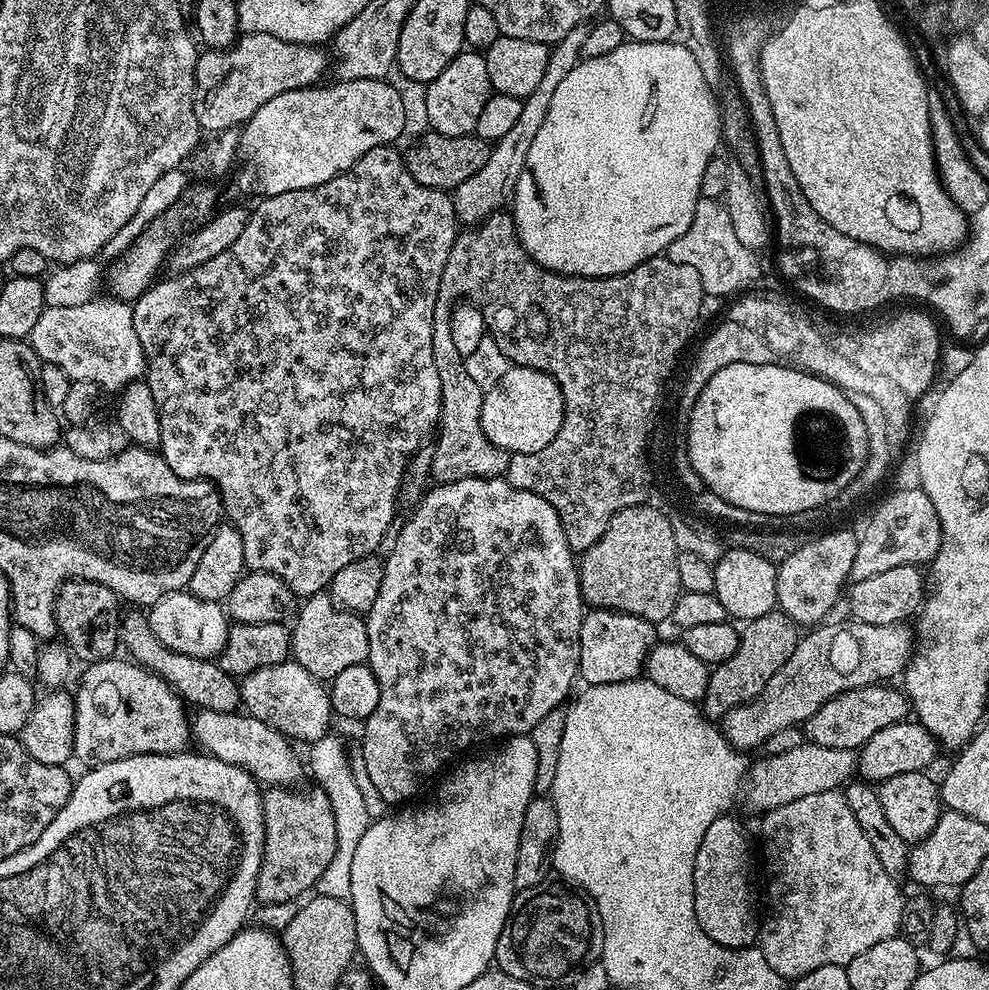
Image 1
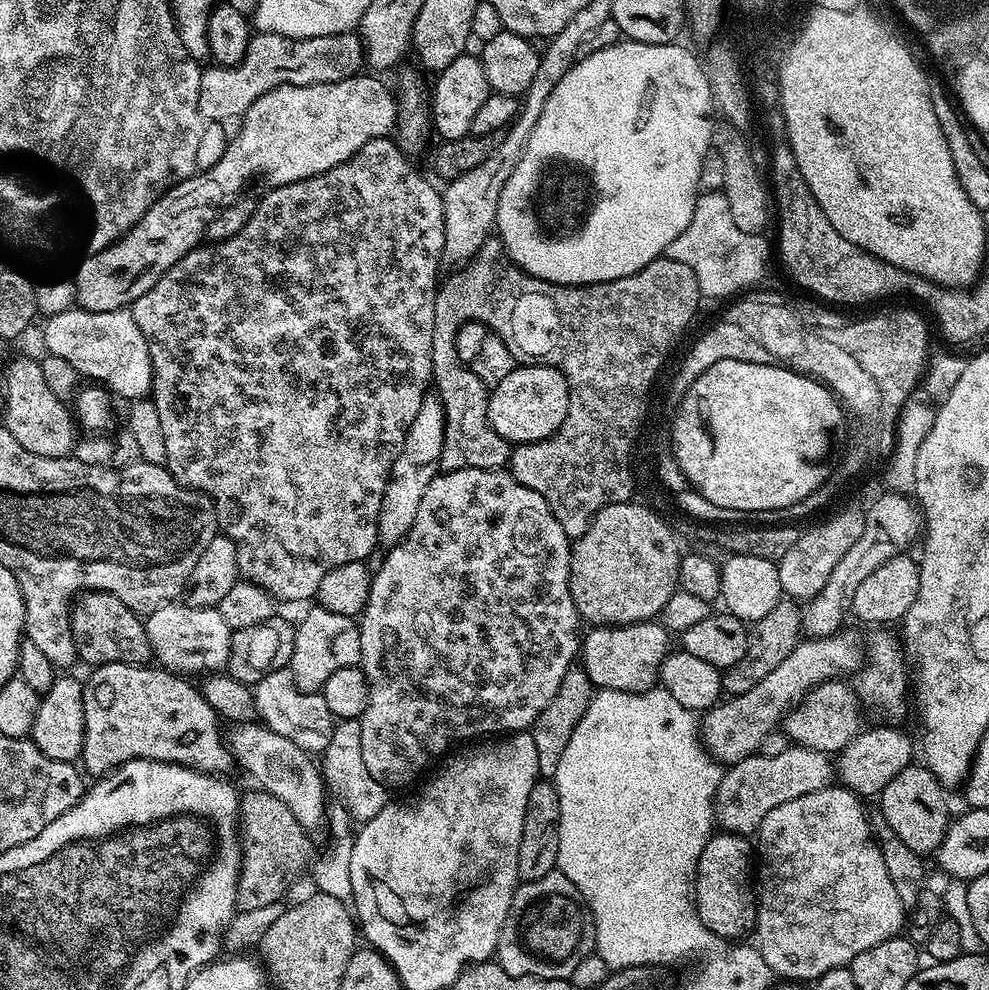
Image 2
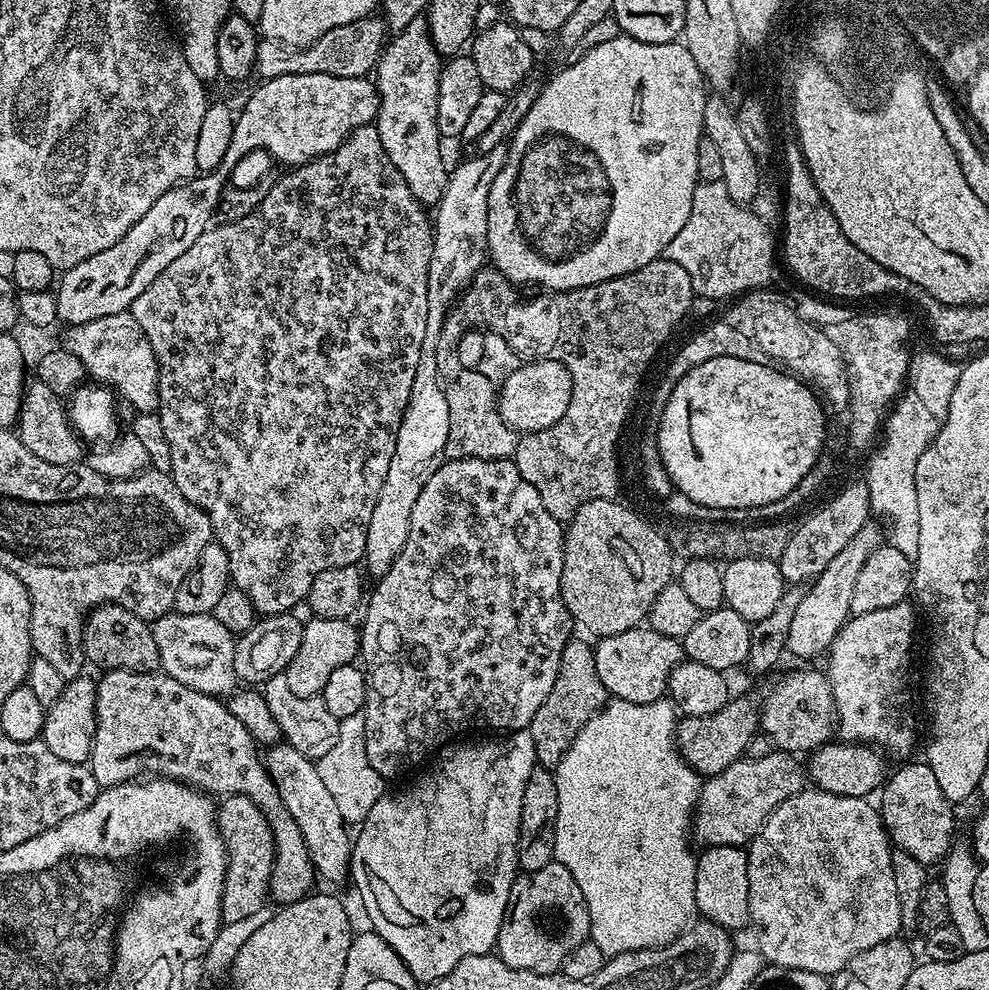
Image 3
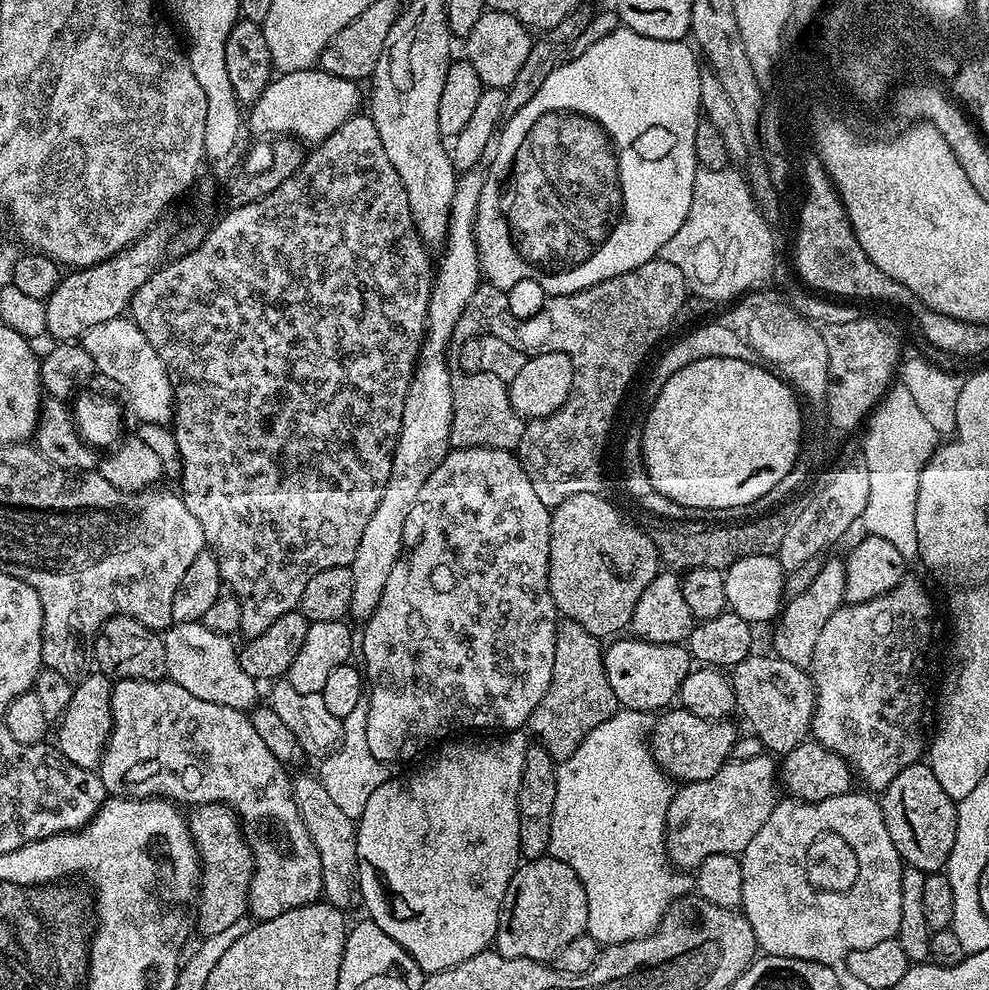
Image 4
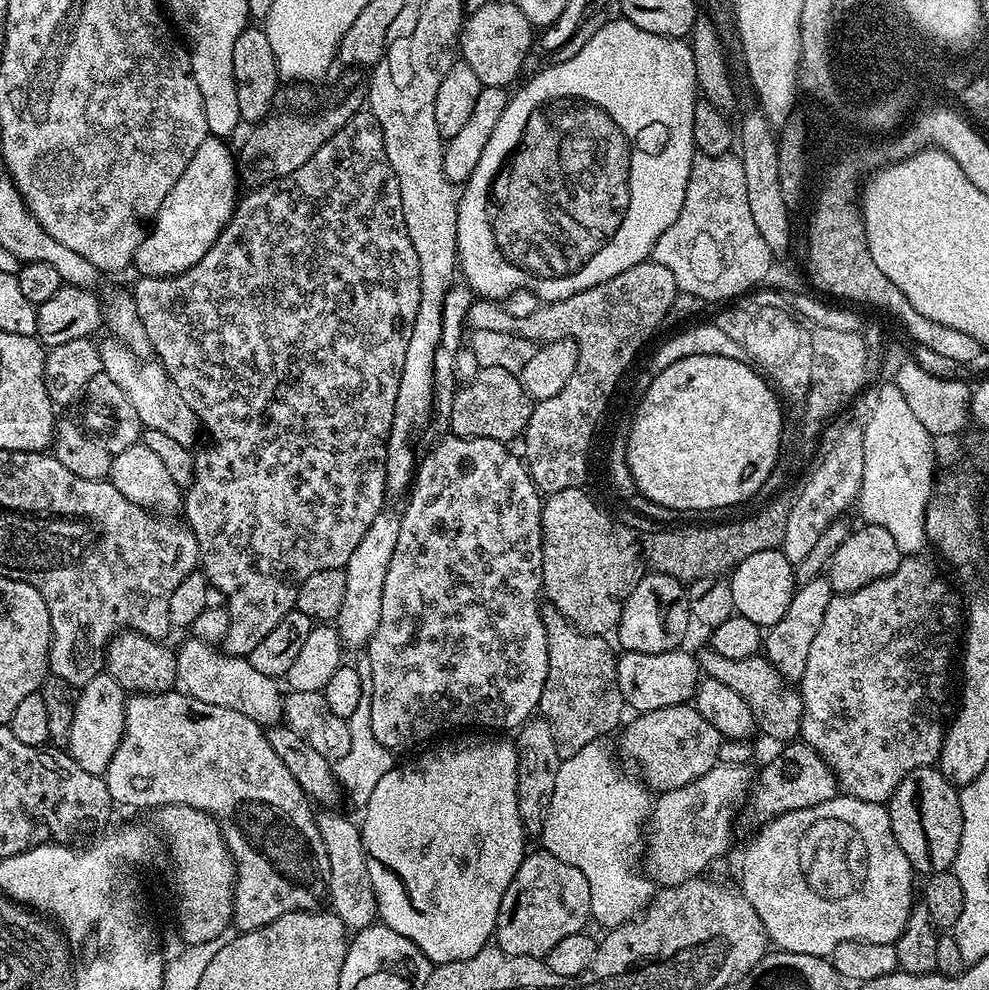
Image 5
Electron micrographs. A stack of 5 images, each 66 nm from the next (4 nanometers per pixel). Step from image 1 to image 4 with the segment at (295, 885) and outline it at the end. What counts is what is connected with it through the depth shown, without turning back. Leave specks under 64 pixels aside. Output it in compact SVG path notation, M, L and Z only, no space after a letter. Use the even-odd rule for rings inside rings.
M195 805L186 819L202 859L202 885L196 900L194 924L201 935L218 934L249 915L248 887L252 877L252 852L248 849L247 839L235 812L226 805Z

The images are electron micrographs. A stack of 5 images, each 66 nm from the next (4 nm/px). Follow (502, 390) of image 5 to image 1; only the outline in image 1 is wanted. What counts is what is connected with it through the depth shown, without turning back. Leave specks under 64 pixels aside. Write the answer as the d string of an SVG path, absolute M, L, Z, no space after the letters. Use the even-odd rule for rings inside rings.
M451 342L444 344L444 352L434 354L434 367L438 369L440 387L440 423L435 433L436 449L431 449L430 476L436 484L458 482L462 478L503 477L510 466L513 453L502 450L486 438L482 430L482 402L485 389L477 386L466 374L464 362Z

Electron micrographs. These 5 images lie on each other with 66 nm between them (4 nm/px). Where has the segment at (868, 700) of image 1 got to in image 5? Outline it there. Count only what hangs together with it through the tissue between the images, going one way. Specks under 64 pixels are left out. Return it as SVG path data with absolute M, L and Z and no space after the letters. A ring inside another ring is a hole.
M705 650L699 653L698 663L705 677L723 682L730 686L746 706L750 706L750 714L754 718L759 735L769 736L779 742L792 742L800 735L802 722L802 698L799 691L768 661L768 657L757 654L750 658L722 658L722 654Z

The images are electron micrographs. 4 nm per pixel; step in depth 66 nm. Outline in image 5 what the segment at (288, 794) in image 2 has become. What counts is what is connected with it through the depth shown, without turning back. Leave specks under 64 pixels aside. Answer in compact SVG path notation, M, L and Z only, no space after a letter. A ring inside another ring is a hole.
M324 810L316 816L318 834L322 836L322 846L326 846L326 854L330 858L328 871L328 895L331 911L350 930L368 928L377 923L376 895L370 886L370 876L366 870L366 854L364 843L360 837L360 824L357 821L347 820L336 810Z

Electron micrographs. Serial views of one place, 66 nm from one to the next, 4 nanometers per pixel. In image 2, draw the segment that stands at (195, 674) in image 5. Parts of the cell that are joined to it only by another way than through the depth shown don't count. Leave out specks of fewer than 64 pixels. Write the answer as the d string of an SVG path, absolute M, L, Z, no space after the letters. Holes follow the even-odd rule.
M183 602L163 604L158 610L147 613L144 629L153 657L159 667L167 668L169 672L212 674L228 667L233 631L226 626L219 607L195 608Z

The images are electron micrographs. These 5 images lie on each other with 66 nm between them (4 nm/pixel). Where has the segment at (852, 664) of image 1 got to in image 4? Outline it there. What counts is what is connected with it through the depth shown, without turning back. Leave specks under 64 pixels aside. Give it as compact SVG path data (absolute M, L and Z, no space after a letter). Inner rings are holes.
M679 706L665 711L659 719L652 726L650 737L652 756L660 769L667 772L673 781L705 780L718 774L722 765L728 763L738 735L738 729L732 725L731 719L715 721L698 718L698 714L690 714Z

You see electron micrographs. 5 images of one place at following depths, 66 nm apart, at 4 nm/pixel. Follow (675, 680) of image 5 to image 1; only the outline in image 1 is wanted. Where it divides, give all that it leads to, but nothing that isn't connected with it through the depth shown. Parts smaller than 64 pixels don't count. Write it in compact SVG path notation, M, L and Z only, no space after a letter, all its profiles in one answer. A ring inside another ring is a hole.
M597 608L584 613L582 630L580 631L580 670L578 673L585 685L609 684L610 682L626 682L637 679L645 671L648 662L648 651L657 643L657 625L646 618L638 618L625 612L611 612L609 608Z

